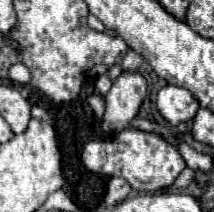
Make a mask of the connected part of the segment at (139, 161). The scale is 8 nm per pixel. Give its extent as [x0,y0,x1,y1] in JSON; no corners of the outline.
[83,128,187,192]

